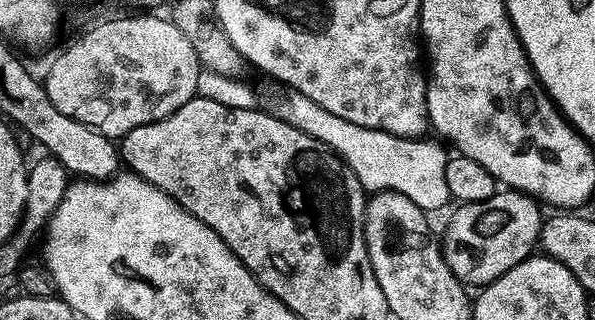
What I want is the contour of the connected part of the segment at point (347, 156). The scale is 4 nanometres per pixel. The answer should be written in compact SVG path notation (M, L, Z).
M291 92L289 96L280 110L282 120L327 145L352 170L363 189L371 194L396 191L400 195L408 195L408 199L427 213L451 202L445 178L450 155L441 142L430 141L428 137L397 137L379 129L360 127L356 123L348 123L348 119L340 119L340 115L332 115L332 111L324 111L320 103L312 103L312 99L304 95Z

